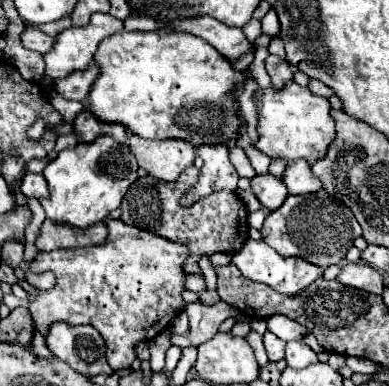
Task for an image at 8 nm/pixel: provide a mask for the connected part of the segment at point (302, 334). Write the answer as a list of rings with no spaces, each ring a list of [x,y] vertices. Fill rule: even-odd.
[[[270,316],[268,320],[268,330],[276,334],[280,340],[290,342],[290,340],[300,340],[305,342],[314,352],[319,353],[323,348],[318,344],[310,330],[304,330],[298,322],[286,318],[286,316]]]

